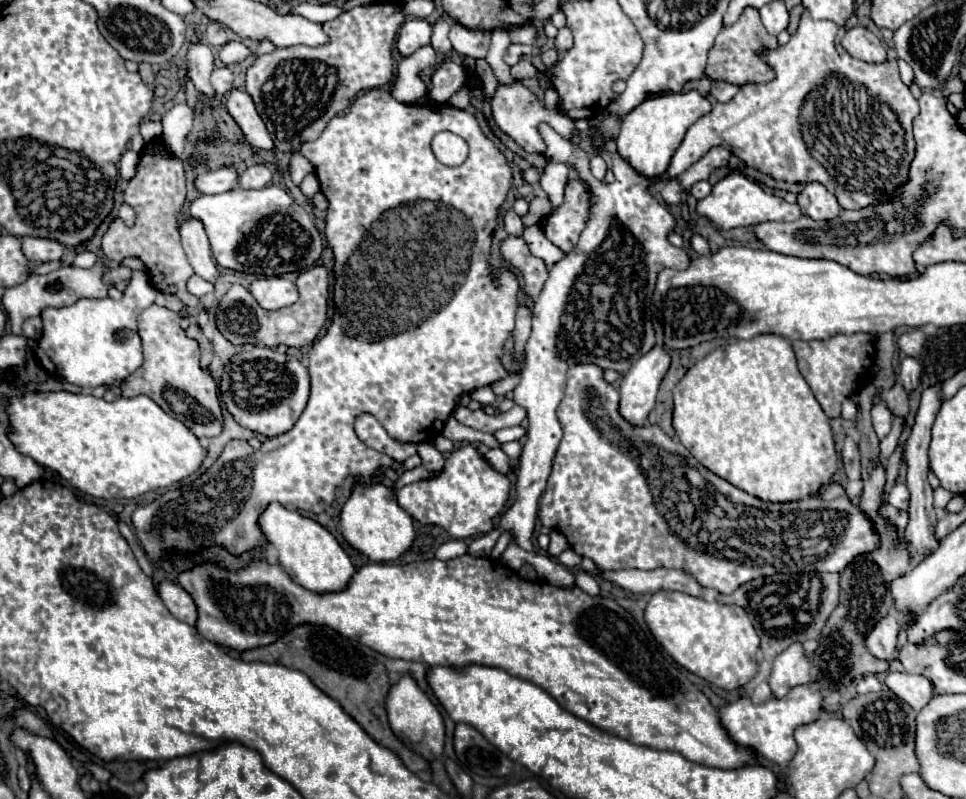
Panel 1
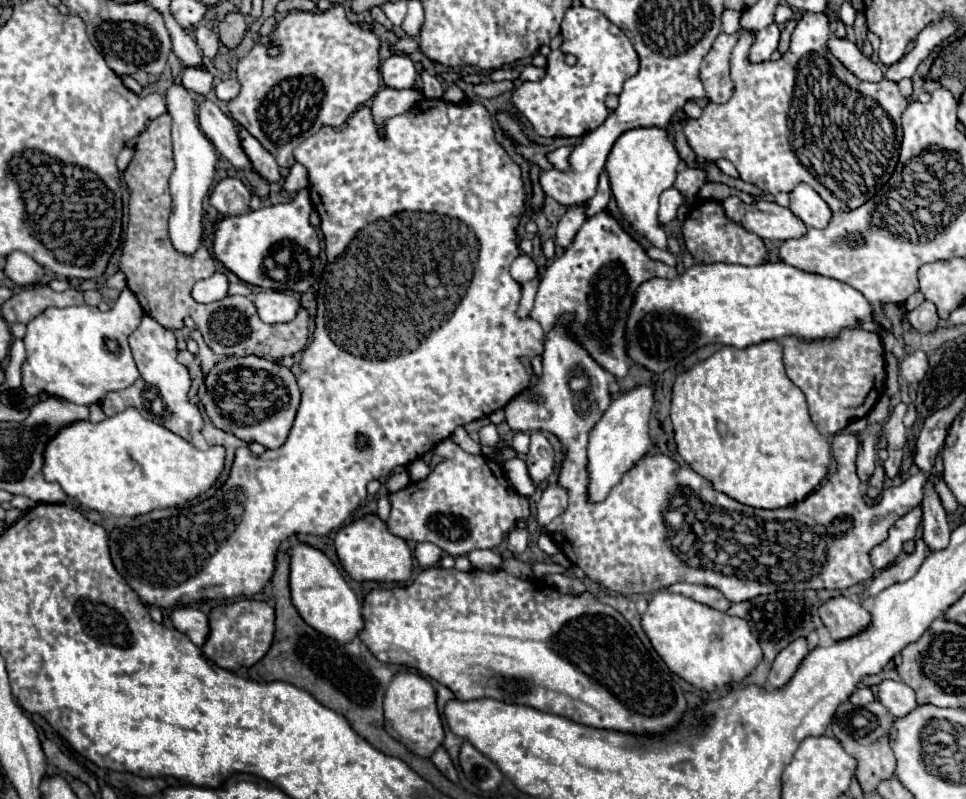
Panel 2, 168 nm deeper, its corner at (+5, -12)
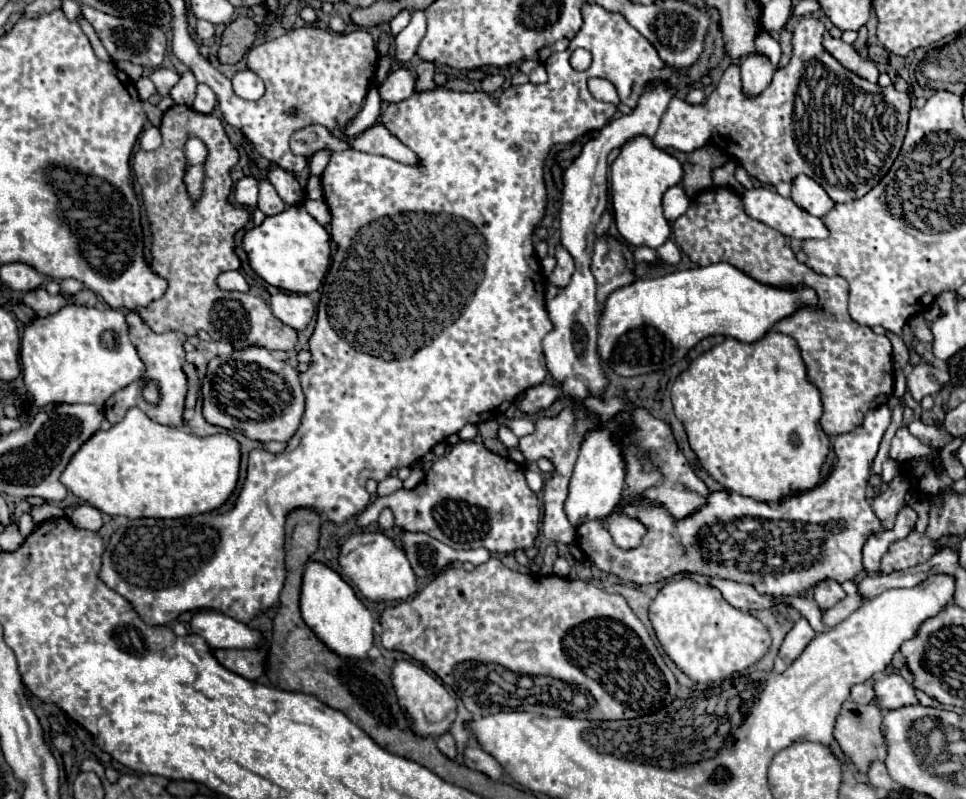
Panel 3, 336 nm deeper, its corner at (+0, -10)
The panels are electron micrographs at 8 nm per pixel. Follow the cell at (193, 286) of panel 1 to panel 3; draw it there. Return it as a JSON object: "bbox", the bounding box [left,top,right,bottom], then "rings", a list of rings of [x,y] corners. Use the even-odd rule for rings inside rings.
{"bbox":[216,270,248,292],"rings":[[[238,270],[222,272],[222,274],[216,278],[216,284],[218,284],[220,290],[238,290],[238,292],[246,292],[246,290],[248,290],[248,284],[246,284],[244,276],[242,276]]]}

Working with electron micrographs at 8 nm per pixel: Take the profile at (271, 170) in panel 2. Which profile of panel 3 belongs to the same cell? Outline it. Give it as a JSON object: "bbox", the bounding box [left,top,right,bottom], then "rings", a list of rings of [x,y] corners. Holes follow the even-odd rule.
{"bbox":[268,164,302,204],"rings":[[[270,164],[268,168],[268,180],[274,184],[278,196],[286,202],[286,204],[298,204],[302,198],[302,188],[298,184],[298,180],[294,178],[292,172],[282,170],[278,164]]]}

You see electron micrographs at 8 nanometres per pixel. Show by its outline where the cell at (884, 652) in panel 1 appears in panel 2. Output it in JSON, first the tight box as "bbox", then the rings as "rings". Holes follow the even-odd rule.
{"bbox":[819,596,871,640],"rings":[[[835,596],[825,600],[819,606],[819,616],[833,640],[843,640],[845,636],[853,636],[865,630],[871,622],[869,612],[859,602],[845,596]]]}

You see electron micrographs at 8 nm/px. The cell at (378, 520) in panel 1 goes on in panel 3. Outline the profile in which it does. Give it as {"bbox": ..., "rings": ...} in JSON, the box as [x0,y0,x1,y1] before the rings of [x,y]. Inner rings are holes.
{"bbox":[338,532,418,600],"rings":[[[360,532],[352,534],[340,548],[338,562],[344,574],[358,586],[358,590],[370,600],[406,600],[418,590],[416,574],[402,548],[394,544],[382,532]]]}

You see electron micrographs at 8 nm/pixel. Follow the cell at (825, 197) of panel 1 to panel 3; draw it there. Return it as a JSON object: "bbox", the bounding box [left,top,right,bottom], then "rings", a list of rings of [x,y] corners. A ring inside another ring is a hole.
{"bbox":[792,174,834,218],"rings":[[[800,174],[794,178],[792,200],[800,208],[804,208],[808,214],[818,216],[818,218],[824,218],[834,208],[834,202],[824,192],[824,188],[820,184],[816,184],[812,178],[808,178],[806,174]]]}

